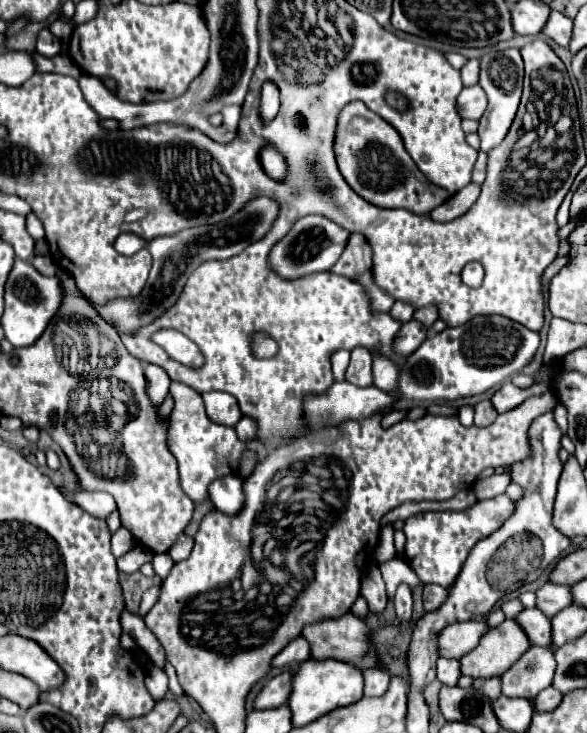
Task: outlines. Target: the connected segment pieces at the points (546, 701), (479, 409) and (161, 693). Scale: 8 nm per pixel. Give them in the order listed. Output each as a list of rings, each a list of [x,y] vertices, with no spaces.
[[[549,686],[549,688],[541,690],[541,694],[537,694],[535,706],[537,706],[537,710],[553,710],[561,704],[561,700],[563,700],[563,694],[559,690],[555,690],[553,686]]]
[[[483,400],[483,402],[475,404],[473,410],[475,410],[475,424],[477,426],[489,426],[497,418],[497,410],[491,408],[491,402],[489,400]]]
[[[151,666],[149,674],[145,678],[145,684],[147,684],[147,690],[153,694],[155,700],[165,698],[165,694],[167,694],[167,674],[161,668]]]

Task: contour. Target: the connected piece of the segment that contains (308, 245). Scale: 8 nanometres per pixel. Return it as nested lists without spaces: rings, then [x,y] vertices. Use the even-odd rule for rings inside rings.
[[[303,216],[289,234],[271,250],[271,266],[279,276],[299,278],[313,272],[327,272],[339,260],[349,240],[349,232],[325,216]]]

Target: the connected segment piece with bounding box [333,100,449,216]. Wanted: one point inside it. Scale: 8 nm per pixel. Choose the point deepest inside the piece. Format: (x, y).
(370, 154)

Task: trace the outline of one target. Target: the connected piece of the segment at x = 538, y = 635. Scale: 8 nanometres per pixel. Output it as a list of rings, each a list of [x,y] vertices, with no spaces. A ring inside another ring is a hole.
[[[525,608],[517,622],[535,646],[551,646],[551,618],[547,618],[539,608]]]

